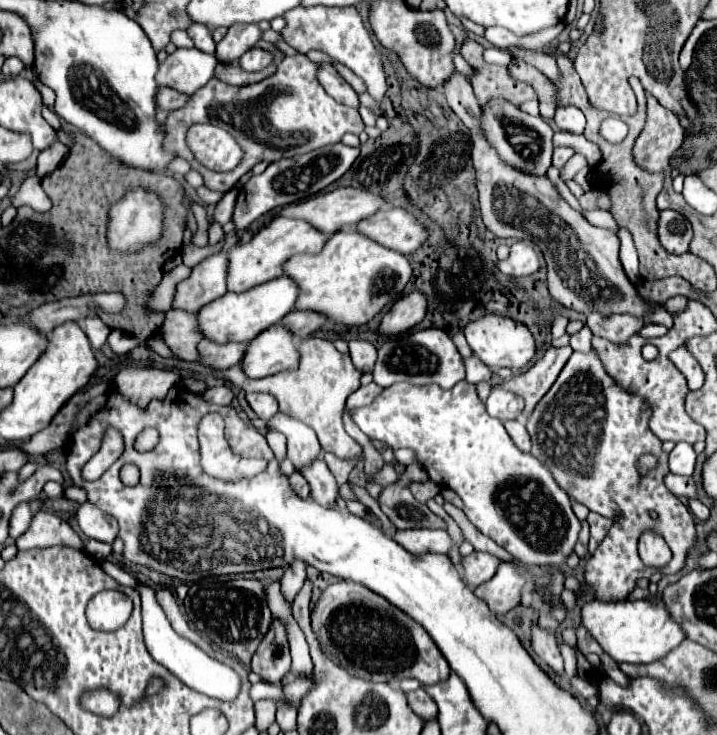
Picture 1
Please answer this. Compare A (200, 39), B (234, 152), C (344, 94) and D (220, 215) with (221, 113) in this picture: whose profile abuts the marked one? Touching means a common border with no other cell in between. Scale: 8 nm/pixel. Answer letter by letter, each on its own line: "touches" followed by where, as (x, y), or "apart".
A: apart
B: touches (223, 129)
C: touches (330, 95)
D: touches (230, 189)

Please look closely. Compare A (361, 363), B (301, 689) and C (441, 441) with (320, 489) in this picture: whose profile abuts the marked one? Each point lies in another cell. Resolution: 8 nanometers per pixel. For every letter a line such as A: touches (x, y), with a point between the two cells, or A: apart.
A: apart
B: apart
C: apart

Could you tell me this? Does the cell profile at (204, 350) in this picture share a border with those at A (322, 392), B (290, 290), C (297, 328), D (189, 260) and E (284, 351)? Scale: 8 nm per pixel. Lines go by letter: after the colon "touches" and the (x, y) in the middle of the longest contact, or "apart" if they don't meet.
A: touches (229, 368)
B: touches (224, 342)
C: apart
D: apart
E: touches (243, 353)

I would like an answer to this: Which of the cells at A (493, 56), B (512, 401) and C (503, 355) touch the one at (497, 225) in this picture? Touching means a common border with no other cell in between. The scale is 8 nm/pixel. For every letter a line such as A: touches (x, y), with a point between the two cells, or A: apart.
A: apart
B: apart
C: apart

